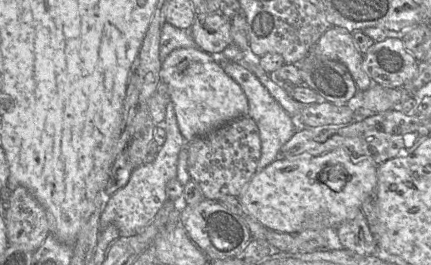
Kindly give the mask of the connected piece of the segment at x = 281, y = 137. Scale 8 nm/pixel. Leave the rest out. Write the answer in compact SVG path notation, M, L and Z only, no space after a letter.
M222 53L211 55L213 55L214 60L221 66L222 70L241 87L248 100L248 116L255 121L259 129L261 147L257 171L260 171L278 158L281 147L294 135L297 129L300 128L299 123L297 120L293 120L251 71L237 63L225 59Z

